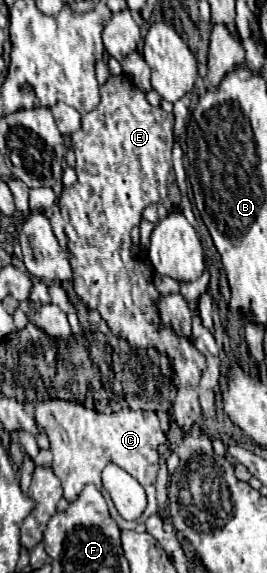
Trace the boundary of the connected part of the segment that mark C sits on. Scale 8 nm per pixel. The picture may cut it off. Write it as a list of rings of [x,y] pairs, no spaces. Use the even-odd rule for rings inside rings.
[[[46,400],[46,402],[36,404],[36,410],[50,410],[50,412],[44,412],[48,416],[38,414],[36,422],[40,426],[44,426],[48,438],[50,438],[50,448],[54,452],[52,470],[62,480],[64,498],[68,502],[74,502],[86,484],[94,484],[104,494],[108,508],[110,508],[110,516],[116,520],[116,524],[120,528],[128,528],[128,530],[134,530],[138,524],[144,524],[150,516],[154,516],[158,512],[158,504],[156,504],[156,474],[158,474],[158,466],[160,466],[158,446],[168,444],[169,439],[162,432],[159,419],[156,418],[154,412],[132,410],[132,408],[127,407],[107,415],[84,408],[82,404],[76,404],[76,402],[66,402],[66,400]],[[108,462],[124,466],[124,470],[128,474],[132,474],[142,484],[142,488],[146,490],[148,508],[144,510],[144,516],[140,520],[126,522],[116,512],[110,496],[102,488],[100,472]]]

